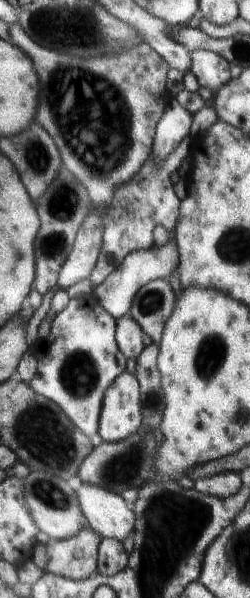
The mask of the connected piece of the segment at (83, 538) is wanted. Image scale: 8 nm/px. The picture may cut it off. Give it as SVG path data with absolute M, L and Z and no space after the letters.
M87 523L86 528L70 540L52 541L48 572L74 580L84 580L99 571L100 544L103 536Z

